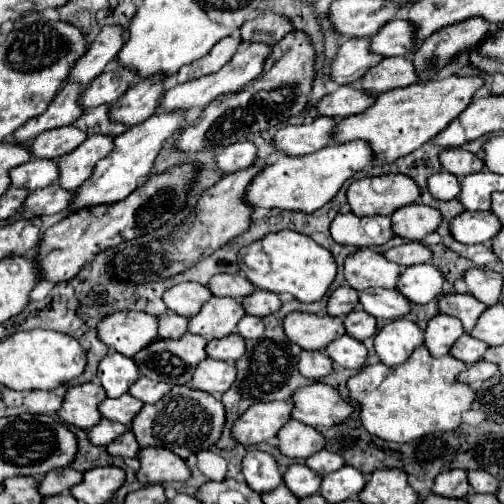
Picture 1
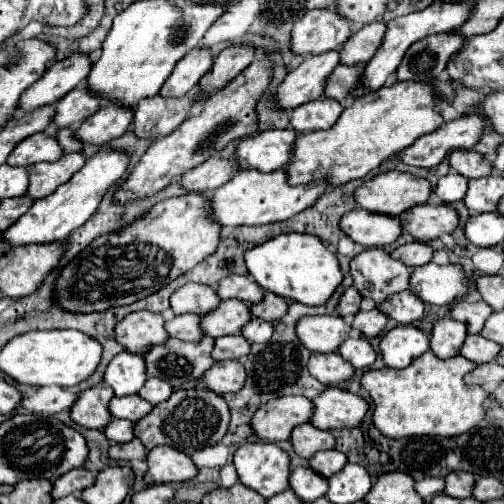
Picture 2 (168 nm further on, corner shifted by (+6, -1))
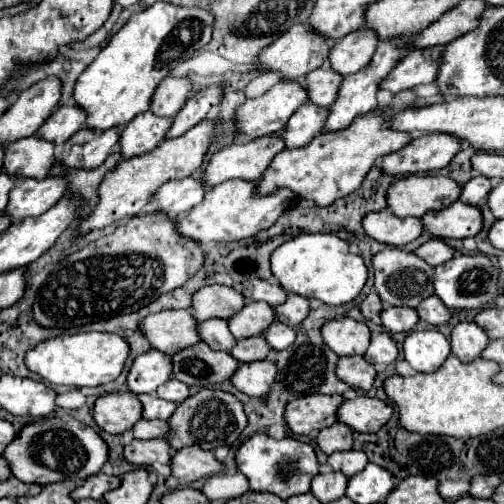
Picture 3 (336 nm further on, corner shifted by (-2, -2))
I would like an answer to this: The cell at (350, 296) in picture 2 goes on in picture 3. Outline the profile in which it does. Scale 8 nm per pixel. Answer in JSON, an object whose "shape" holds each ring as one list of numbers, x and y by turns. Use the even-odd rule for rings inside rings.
{"shape":[[370,292,370,294,364,298,364,302,360,304,360,310,362,310,362,316,364,316,366,320,370,320,370,318,376,316,376,314,380,314,380,310,382,310,382,300,380,300,380,296,378,296,376,292]]}

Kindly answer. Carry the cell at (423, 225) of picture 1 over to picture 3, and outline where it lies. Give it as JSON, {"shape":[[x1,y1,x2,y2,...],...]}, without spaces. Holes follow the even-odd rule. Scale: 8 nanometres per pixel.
{"shape":[[456,200,444,210,424,214,422,222,424,222,424,230,428,230,434,238,442,238,442,240,476,236,484,226,480,208,464,204,460,200]]}

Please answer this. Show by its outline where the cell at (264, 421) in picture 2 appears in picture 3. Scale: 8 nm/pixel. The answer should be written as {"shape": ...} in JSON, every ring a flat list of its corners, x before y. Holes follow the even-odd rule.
{"shape":[[312,394,298,398,286,408,286,422,296,436,312,436,322,428,338,422,336,410,344,402,342,396]]}

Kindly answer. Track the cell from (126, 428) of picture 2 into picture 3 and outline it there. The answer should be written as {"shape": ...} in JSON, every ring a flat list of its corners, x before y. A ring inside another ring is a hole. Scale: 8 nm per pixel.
{"shape":[[140,420,136,426,134,426,134,438,164,438,168,432,170,432,170,426,166,420]]}

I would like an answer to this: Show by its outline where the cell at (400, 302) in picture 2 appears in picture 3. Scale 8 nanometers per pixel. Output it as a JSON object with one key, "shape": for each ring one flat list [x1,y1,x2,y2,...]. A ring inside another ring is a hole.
{"shape":[[430,296,426,300,422,300,422,304,416,308,418,316,434,326,440,326,440,324,446,324,450,320,450,310,440,302,440,298,436,296]]}

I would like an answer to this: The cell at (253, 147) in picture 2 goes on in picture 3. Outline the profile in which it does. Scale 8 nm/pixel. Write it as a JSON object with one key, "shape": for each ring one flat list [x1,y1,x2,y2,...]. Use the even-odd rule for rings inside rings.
{"shape":[[262,136,250,142,230,144,210,158,202,174,202,182,208,188,214,188,226,180,256,182,270,166,272,158,282,150,284,142,278,136]]}

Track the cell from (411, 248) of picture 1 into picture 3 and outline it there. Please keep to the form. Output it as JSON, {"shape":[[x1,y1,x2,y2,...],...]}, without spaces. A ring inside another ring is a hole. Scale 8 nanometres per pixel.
{"shape":[[432,238,432,240,428,240,426,244,422,244,418,250,416,250,416,254,420,256,420,258,424,258,430,266,440,266,440,264,444,264,444,262,448,262,452,256,454,256,454,248,452,246,448,246,444,240,436,240,436,238]]}

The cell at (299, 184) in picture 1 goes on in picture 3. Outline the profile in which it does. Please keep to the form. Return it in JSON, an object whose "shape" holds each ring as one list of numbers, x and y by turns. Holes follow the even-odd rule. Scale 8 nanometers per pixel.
{"shape":[[244,180,222,182,220,186,208,190,200,204,196,204,190,214,176,218,176,230,184,238,192,238,196,244,208,242,236,242,242,238,250,238,260,230,270,228,278,216,282,214,284,206,290,202,288,190,278,190,266,198,254,196,254,184]]}

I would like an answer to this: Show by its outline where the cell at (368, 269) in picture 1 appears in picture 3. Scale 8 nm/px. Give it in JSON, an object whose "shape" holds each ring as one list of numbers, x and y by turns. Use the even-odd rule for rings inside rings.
{"shape":[[390,246,378,252,372,264,374,264,374,286,378,290,378,296,392,306,416,308,424,298,434,294,434,288,432,288,434,268,426,264,422,258,418,258,414,252,406,252]]}

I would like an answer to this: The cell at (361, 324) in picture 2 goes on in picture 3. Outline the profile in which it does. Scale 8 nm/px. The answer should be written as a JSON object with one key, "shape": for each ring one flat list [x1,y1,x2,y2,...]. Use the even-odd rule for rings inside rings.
{"shape":[[390,306,390,308,382,310,380,318,382,318,382,324,386,326,386,330,390,330,390,332,412,332,420,320,414,308,404,308,404,306,400,306,400,308]]}

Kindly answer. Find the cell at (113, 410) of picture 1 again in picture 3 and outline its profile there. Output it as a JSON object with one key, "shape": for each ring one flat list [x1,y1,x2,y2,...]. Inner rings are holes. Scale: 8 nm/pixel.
{"shape":[[140,394,138,398,140,398,142,406,144,406,144,418,146,420,156,420,156,418,168,420,174,414,176,406,178,406,176,402,162,400,162,398,154,396,154,394]]}

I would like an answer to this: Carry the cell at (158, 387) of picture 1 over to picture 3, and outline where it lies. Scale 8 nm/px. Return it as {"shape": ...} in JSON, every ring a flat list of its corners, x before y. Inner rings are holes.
{"shape":[[172,378,172,380,168,380,166,384,162,384,162,386,156,390,156,394,158,394,160,398,164,398,164,400,184,402,184,400,190,396,190,388,188,388,184,382]]}

